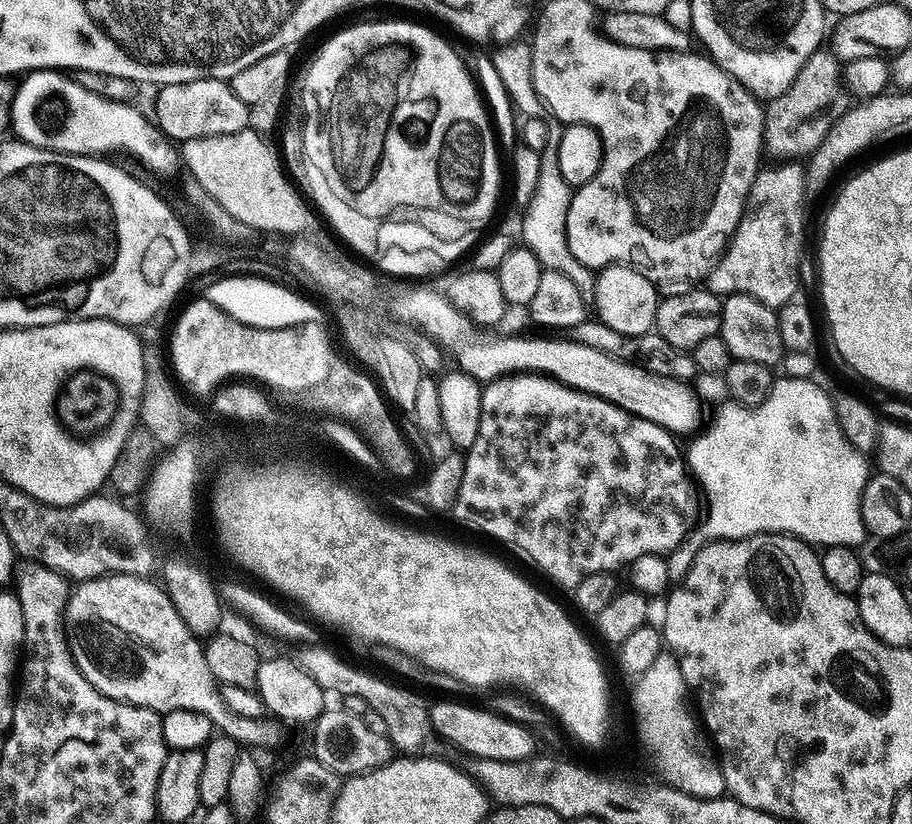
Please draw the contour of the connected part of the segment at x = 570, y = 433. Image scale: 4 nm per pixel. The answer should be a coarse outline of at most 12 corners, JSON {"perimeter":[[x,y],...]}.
{"perimeter":[[483,385],[450,512],[575,586],[692,531],[673,433]]}

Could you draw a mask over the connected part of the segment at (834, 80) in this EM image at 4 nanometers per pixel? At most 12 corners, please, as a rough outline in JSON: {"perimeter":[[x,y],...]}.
{"perimeter":[[821,46],[764,108],[764,152],[811,157],[849,107]]}

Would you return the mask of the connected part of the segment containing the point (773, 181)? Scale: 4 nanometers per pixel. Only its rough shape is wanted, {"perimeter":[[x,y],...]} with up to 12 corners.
{"perimeter":[[761,167],[707,291],[797,299],[808,174]]}

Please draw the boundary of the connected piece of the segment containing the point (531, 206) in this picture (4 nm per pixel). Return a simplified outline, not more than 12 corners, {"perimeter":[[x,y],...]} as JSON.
{"perimeter":[[549,142],[536,193],[523,211],[523,247],[566,274],[585,302],[597,273],[570,254],[566,214],[574,188]]}

